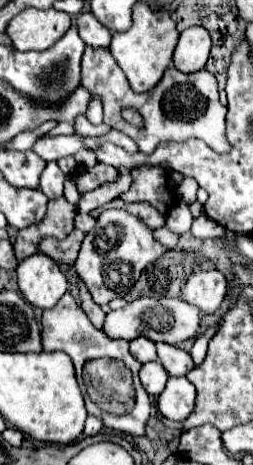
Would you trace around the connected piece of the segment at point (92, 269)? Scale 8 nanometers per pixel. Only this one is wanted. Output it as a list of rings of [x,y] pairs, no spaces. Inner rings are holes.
[[[104,209],[94,229],[86,233],[74,267],[92,293],[92,299],[98,305],[106,305],[114,297],[124,297],[138,281],[144,267],[160,259],[166,251],[168,247],[154,239],[154,231],[150,231],[140,217],[132,217],[126,209]]]

